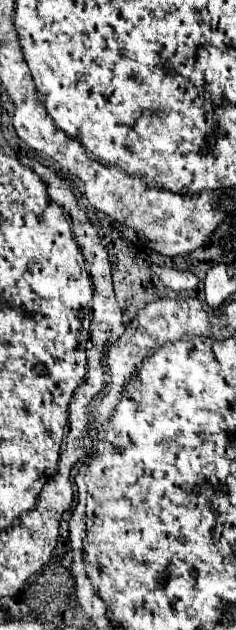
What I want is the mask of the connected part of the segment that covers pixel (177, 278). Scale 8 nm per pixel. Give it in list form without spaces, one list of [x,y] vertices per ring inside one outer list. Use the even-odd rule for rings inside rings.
[[[157,266],[155,274],[161,278],[165,288],[175,290],[175,292],[193,290],[199,284],[199,278],[195,274],[191,274],[191,272],[187,272],[187,270],[175,270],[175,268],[161,268],[161,266]]]

